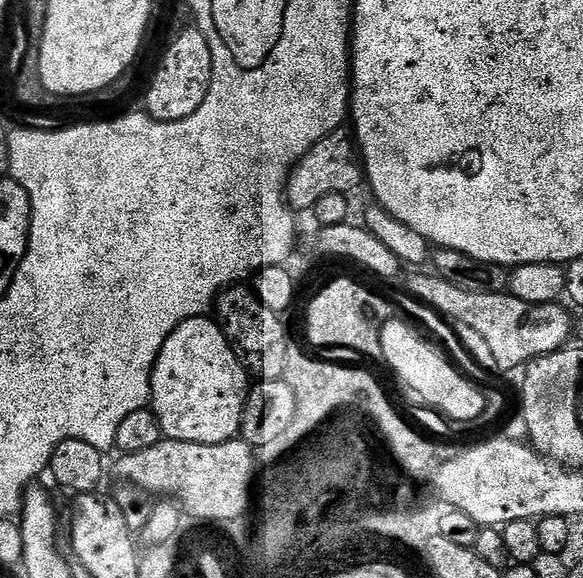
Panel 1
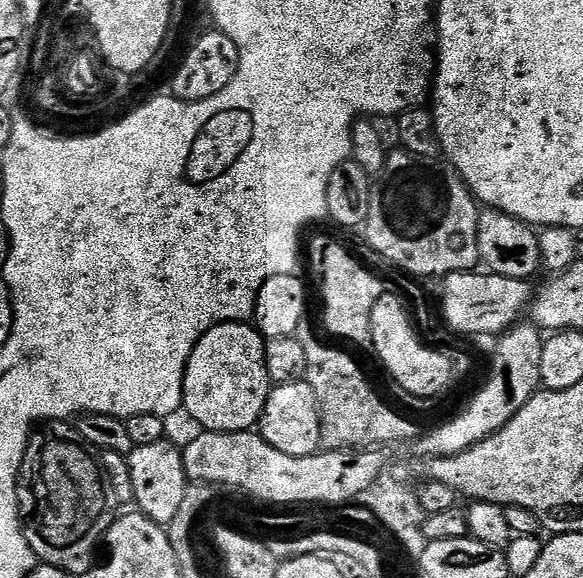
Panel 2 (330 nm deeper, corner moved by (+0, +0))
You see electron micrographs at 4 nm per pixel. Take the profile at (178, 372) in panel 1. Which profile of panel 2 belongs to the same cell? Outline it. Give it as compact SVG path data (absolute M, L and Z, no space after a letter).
M251 323L219 324L194 346L184 375L183 411L189 412L209 432L246 432L255 429L268 401L270 381L266 370L265 339Z

